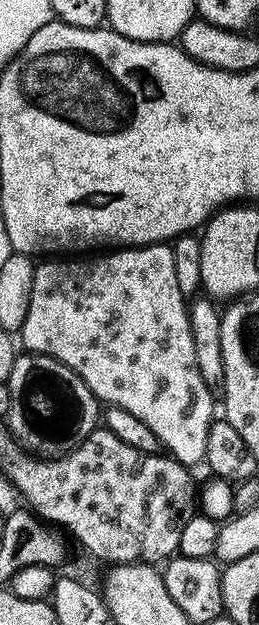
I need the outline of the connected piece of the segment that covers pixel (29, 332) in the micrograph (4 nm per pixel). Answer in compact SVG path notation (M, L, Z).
M170 243L123 246L118 250L108 251L106 254L91 254L86 258L47 258L36 263L33 294L29 298L29 314L25 314L25 322L21 329L21 344L22 347L23 344L27 347L24 349L28 353L36 356L48 356L69 366L69 370L77 373L85 382L85 386L89 386L89 390L104 405L129 410L129 414L133 414L133 418L141 418L141 422L145 422L145 426L149 426L149 430L153 430L160 445L174 459L188 466L204 463L205 446L209 442L209 426L217 416L217 400L216 397L215 400L211 397L214 396L213 390L209 386L205 386L205 378L201 378L201 370L197 368L197 350L193 350L189 304L181 294L181 286L177 286L177 270L173 266L173 250Z

